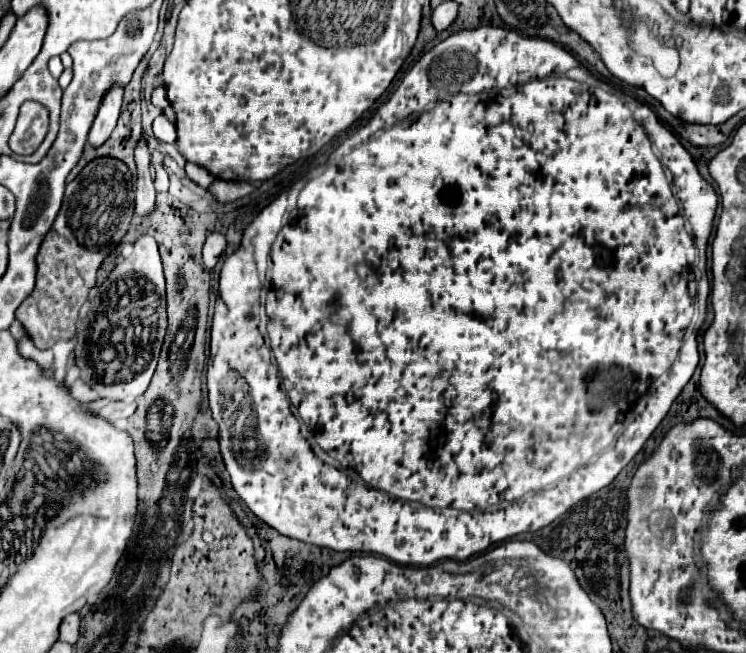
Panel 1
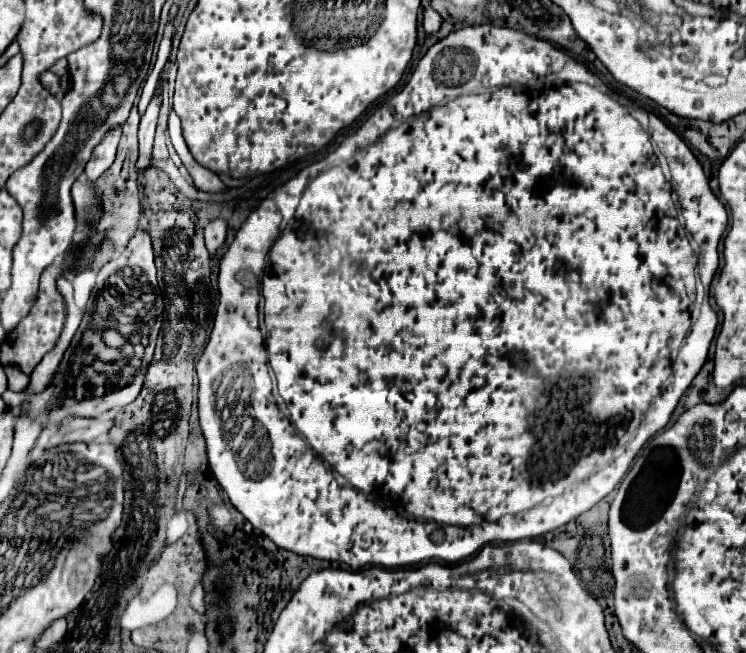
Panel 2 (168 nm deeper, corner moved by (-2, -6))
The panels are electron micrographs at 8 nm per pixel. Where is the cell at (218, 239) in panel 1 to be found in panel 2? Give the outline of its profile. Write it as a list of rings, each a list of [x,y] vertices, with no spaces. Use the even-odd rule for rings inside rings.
[[[222,218],[210,220],[210,222],[206,224],[204,234],[206,234],[206,248],[208,248],[210,254],[214,254],[214,252],[222,246],[222,242],[224,242],[224,238],[226,238],[226,222],[224,222]]]

